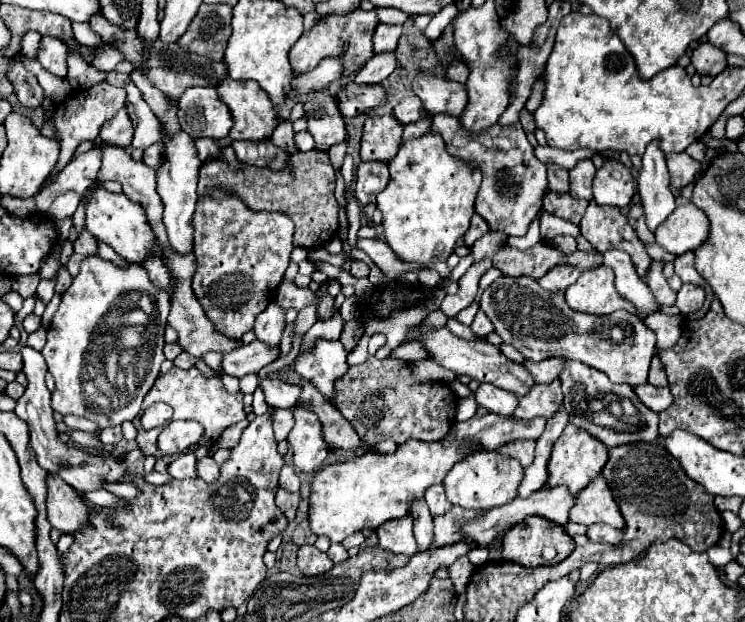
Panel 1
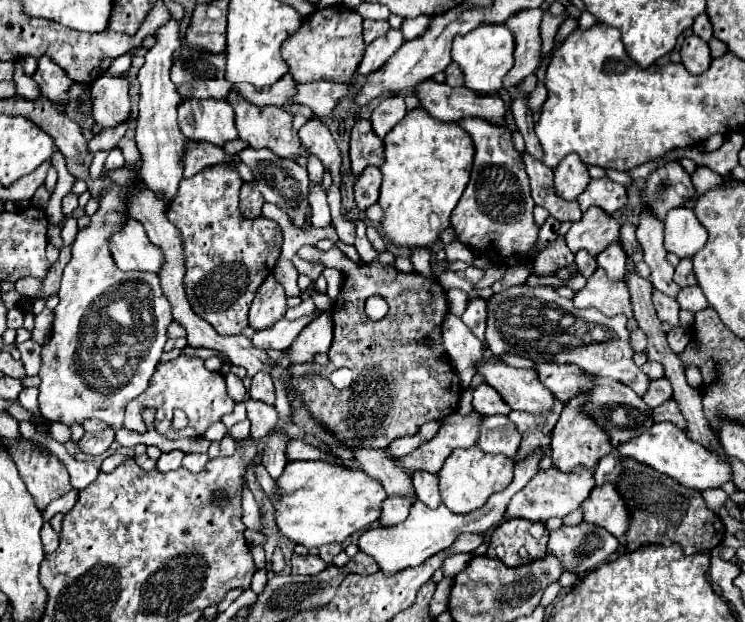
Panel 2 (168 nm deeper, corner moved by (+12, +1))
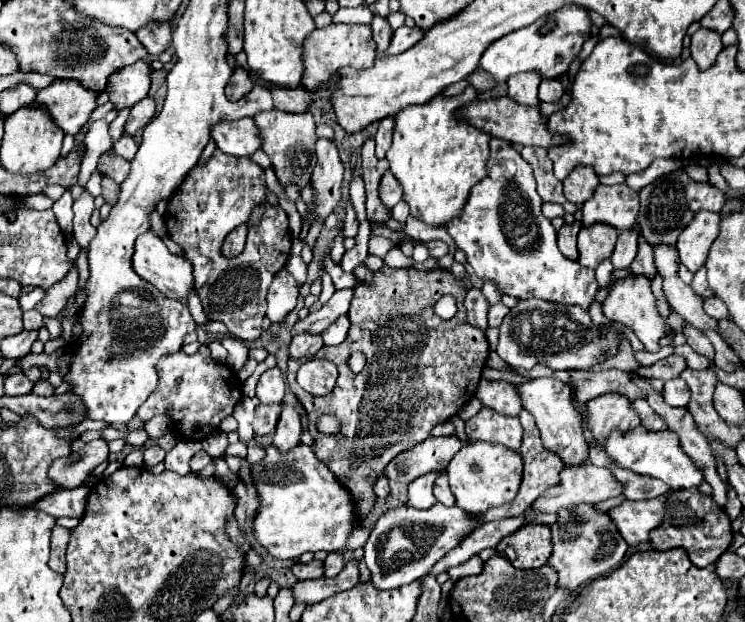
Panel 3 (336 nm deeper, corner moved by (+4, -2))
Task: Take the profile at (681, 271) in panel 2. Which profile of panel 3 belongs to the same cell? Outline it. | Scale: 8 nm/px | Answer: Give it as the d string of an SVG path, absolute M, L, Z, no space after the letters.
M700 267L700 269L694 273L694 279L692 279L690 287L692 287L692 291L698 293L700 297L712 297L712 295L714 295L714 291L708 287L708 281L706 281L706 269L704 269L704 267Z

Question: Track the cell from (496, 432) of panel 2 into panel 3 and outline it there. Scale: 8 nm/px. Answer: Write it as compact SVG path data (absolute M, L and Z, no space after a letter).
M482 407L478 415L466 421L466 435L470 441L498 443L512 451L520 451L522 445L522 425L518 417L504 417L488 407Z

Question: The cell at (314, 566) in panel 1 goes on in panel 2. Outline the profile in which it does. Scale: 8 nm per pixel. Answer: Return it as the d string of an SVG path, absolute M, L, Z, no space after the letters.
M294 554L290 564L292 564L292 574L318 574L326 568L326 564L320 560L320 556L312 556L312 554L308 554L308 556Z

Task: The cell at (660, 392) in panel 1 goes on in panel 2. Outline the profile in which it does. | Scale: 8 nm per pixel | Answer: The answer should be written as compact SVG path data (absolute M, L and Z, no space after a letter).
M660 378L656 382L650 382L650 388L648 388L646 396L644 396L644 402L650 408L656 408L656 406L660 406L662 402L666 402L670 398L672 398L672 386L668 384L666 378Z

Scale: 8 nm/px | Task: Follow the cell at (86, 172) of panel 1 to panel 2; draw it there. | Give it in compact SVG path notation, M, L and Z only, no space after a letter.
M128 120L124 124L118 124L116 128L106 128L100 134L94 136L94 140L90 142L90 150L98 152L98 150L112 150L114 144L124 136L124 132L128 130Z

